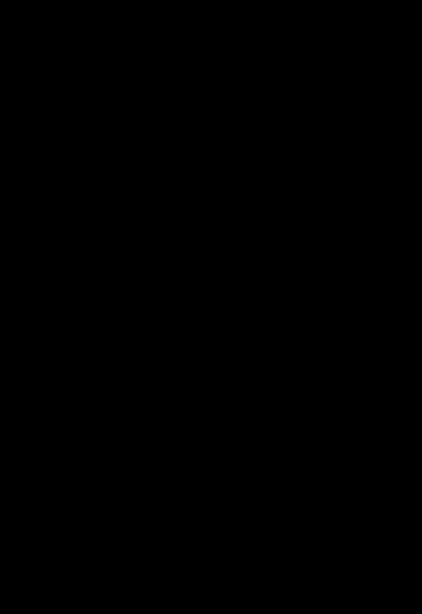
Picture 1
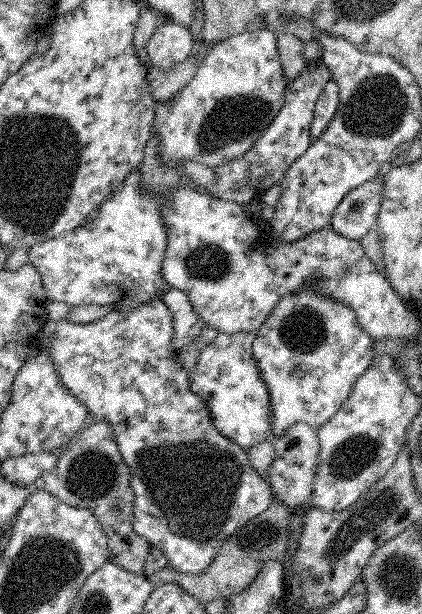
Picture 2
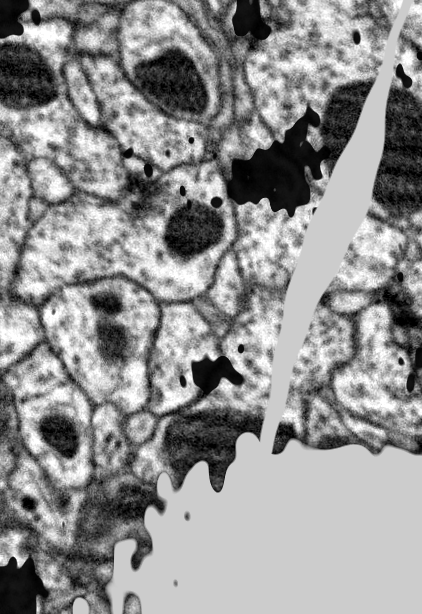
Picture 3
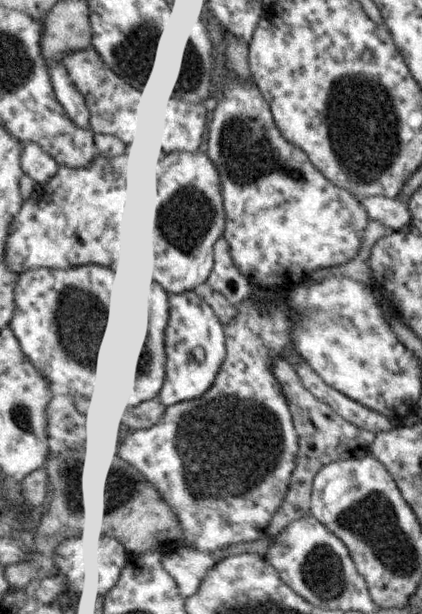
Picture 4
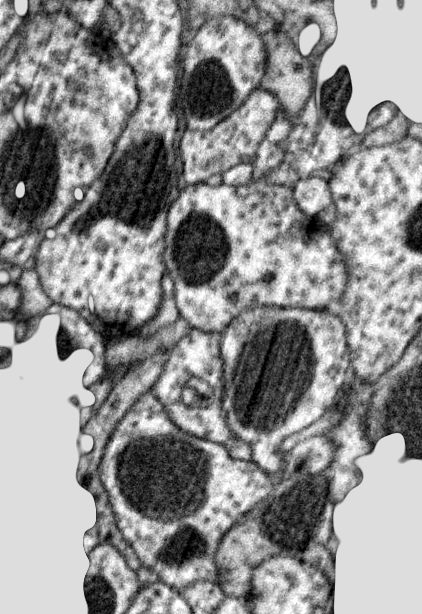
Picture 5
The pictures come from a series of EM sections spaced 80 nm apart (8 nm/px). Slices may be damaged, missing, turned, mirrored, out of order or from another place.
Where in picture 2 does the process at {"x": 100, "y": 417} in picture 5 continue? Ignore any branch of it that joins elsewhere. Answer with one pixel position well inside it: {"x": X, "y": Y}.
{"x": 92, "y": 476}

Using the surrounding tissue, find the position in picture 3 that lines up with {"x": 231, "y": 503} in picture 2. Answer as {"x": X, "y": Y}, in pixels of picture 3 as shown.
{"x": 179, "y": 472}

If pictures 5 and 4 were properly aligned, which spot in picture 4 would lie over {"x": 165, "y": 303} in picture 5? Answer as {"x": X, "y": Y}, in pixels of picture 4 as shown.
{"x": 217, "y": 265}

